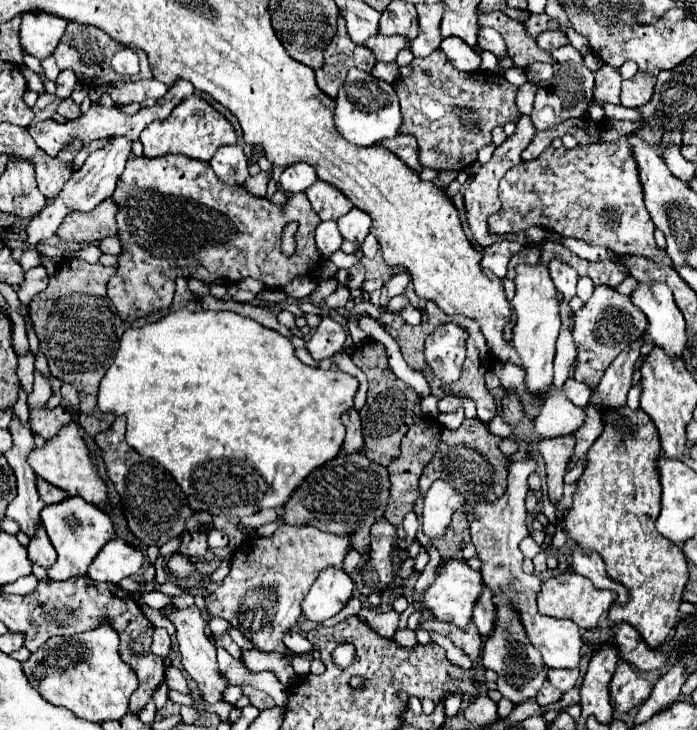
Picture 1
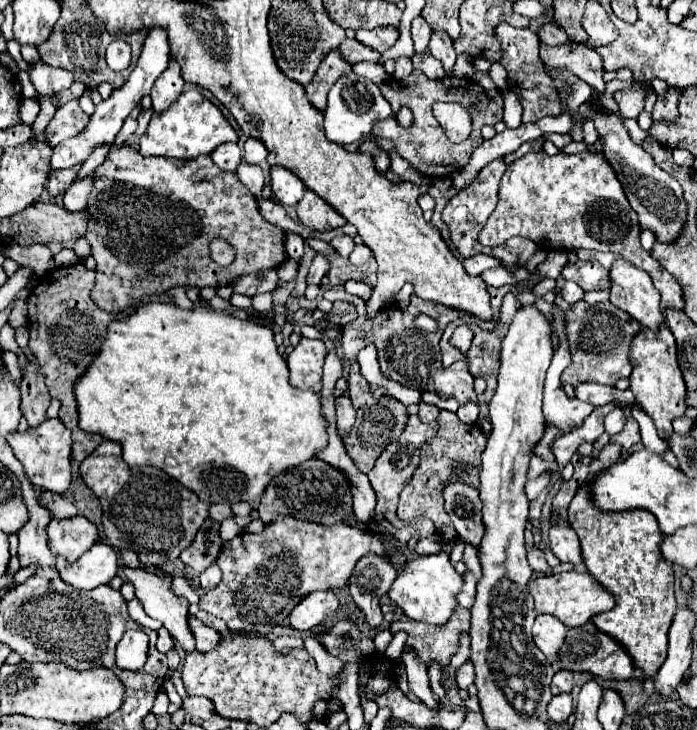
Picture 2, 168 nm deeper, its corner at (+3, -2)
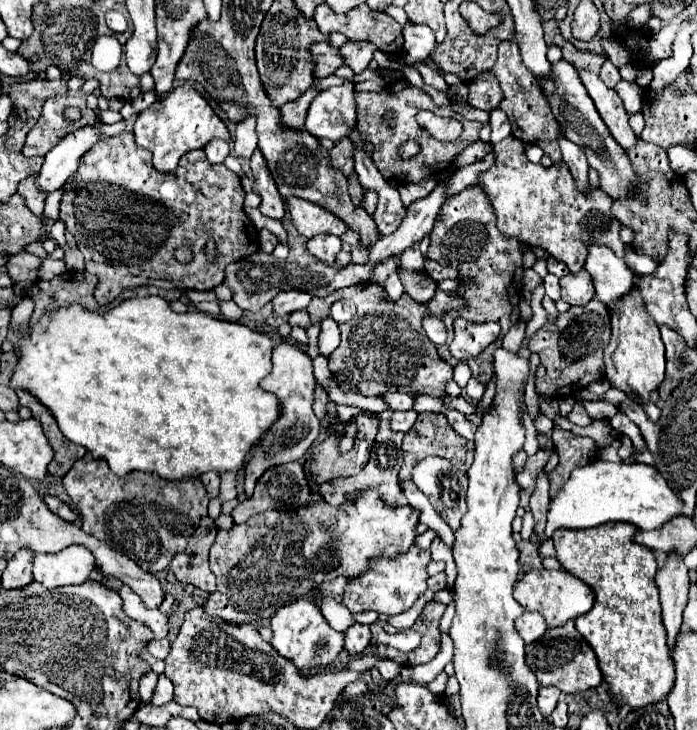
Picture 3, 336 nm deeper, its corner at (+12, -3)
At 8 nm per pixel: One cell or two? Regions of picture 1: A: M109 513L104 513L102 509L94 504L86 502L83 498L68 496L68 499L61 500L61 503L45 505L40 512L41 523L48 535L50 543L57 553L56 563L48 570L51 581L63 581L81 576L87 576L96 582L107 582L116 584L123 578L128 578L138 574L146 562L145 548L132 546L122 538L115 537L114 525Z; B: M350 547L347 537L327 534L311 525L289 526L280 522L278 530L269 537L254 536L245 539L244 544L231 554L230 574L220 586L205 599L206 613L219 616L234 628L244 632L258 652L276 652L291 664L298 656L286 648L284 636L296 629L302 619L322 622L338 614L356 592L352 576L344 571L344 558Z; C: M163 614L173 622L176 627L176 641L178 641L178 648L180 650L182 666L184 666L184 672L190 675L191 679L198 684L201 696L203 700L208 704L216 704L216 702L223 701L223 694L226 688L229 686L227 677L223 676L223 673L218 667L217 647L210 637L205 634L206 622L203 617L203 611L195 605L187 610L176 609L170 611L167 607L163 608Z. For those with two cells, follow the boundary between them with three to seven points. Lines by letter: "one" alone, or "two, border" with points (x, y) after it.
A: two, border (114, 537), (88, 565), (87, 575)
B: two, border (343, 567), (328, 565), (318, 573), (302, 601), (302, 616), (304, 618)
C: one

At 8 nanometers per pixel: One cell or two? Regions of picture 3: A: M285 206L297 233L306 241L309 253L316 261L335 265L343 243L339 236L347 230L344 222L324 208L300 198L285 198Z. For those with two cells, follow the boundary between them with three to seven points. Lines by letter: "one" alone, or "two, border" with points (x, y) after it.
A: two, border (338, 236), (336, 234), (321, 233), (304, 239)

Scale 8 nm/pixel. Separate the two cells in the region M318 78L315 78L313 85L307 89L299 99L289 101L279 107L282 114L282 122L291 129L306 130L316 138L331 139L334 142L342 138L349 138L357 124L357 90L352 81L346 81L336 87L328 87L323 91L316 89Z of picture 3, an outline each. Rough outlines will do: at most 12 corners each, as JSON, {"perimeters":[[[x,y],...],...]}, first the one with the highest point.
{"perimeters":[[[318,78],[299,99],[279,107],[281,120],[291,129],[304,130],[308,109],[320,91]],[[352,81],[320,91],[304,130],[334,142],[357,124]]]}

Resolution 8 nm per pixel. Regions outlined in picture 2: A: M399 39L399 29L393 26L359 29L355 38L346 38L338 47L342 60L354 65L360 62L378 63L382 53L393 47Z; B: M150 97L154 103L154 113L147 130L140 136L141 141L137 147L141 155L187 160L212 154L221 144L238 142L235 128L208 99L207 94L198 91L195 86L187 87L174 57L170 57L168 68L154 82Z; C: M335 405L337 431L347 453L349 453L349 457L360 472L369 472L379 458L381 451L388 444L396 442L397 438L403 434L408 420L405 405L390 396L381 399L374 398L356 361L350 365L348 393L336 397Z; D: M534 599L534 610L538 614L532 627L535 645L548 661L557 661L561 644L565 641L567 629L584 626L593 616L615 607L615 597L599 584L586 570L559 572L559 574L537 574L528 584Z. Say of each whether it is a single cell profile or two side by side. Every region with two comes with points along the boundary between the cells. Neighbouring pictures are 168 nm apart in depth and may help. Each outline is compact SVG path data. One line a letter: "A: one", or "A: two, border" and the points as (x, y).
A: two, border (354, 38), (368, 46), (381, 53)
B: two, border (187, 87), (163, 111), (154, 113)
C: two, border (347, 393), (355, 413), (355, 418), (353, 425), (342, 439)
D: two, border (538, 615), (541, 613), (553, 615), (568, 628)

